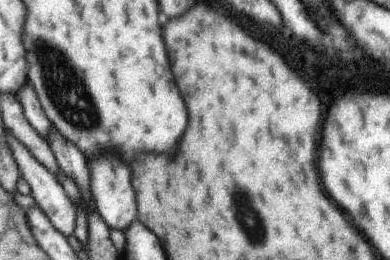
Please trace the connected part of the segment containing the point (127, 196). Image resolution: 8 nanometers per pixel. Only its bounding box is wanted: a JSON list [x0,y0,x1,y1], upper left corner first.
[86,155,138,232]

